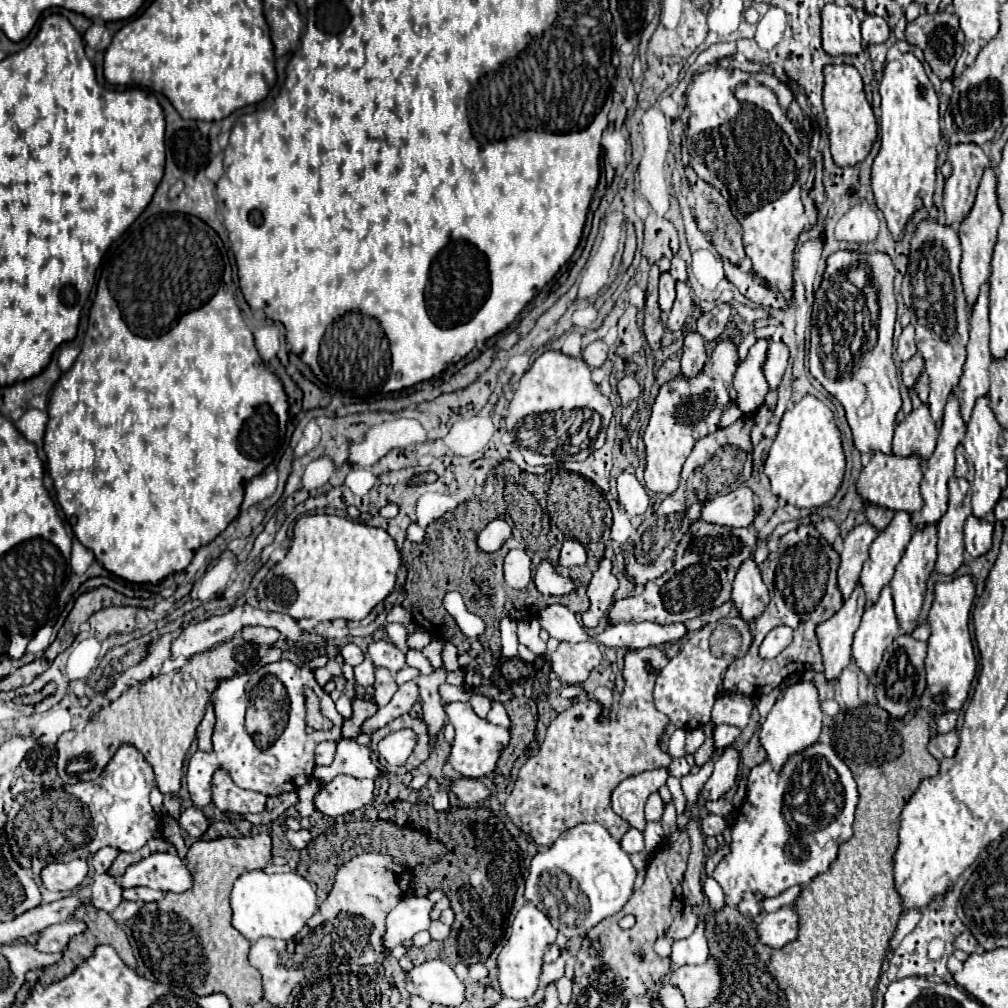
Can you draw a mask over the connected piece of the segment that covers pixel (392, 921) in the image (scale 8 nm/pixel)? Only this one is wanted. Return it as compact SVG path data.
M428 897L402 899L386 919L384 939L388 939L388 947L396 947L404 939L412 939L418 931L426 931L432 923L432 909L434 903Z

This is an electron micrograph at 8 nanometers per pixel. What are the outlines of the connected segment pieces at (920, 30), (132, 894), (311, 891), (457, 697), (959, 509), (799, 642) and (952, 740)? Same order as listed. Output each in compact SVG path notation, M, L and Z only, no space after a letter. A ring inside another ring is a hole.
M942 11L942 13L922 13L914 23L908 23L906 27L906 41L910 45L916 45L918 49L922 49L926 63L932 67L932 71L944 81L944 79L952 79L954 75L954 65L960 59L962 51L964 51L964 33L958 27L958 17L950 11Z
M134 887L128 891L122 891L122 897L126 901L142 901L142 903L150 903L150 901L160 901L164 897L162 891L154 891L148 887Z
M270 863L263 870L242 873L232 889L232 925L250 941L268 935L292 939L316 911L316 885L291 870L288 865Z
M440 685L440 699L442 699L442 705L450 705L454 701L468 701L472 697L472 691L466 689L464 685L462 687L454 687L454 685Z
M950 479L948 511L938 523L938 561L936 573L954 575L962 567L964 555L964 523L972 515L970 483L966 479Z
M800 525L796 531L782 539L782 545L776 553L768 555L768 559L760 565L760 571L770 591L770 603L766 611L754 621L754 641L750 651L744 657L736 659L724 675L724 689L728 693L758 697L776 689L786 677L794 673L822 671L816 627L842 607L840 591L836 587L838 561L838 553L830 545L824 547L820 533L812 525ZM780 625L788 625L794 629L792 643L778 657L762 659L758 655L762 639Z
M950 731L950 733L946 733L946 735L936 735L936 737L932 737L928 749L930 749L930 753L932 753L938 761L942 761L944 757L954 757L958 745L960 745L960 735L958 735L958 731Z

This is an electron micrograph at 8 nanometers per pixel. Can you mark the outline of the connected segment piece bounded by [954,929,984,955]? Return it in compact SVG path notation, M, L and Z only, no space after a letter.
M968 929L954 941L954 947L962 949L968 955L972 955L972 953L984 953L984 947L980 947L980 943L972 937L972 933Z

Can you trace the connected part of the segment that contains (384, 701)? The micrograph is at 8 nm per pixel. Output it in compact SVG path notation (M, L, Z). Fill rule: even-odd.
M378 667L378 669L376 669L374 689L376 689L376 693L374 693L376 705L378 705L378 707L388 705L390 699L392 699L392 695L394 695L396 689L398 689L398 685L396 685L396 681L394 681L394 677L392 677L392 673L390 673L388 669L384 669L384 667Z

